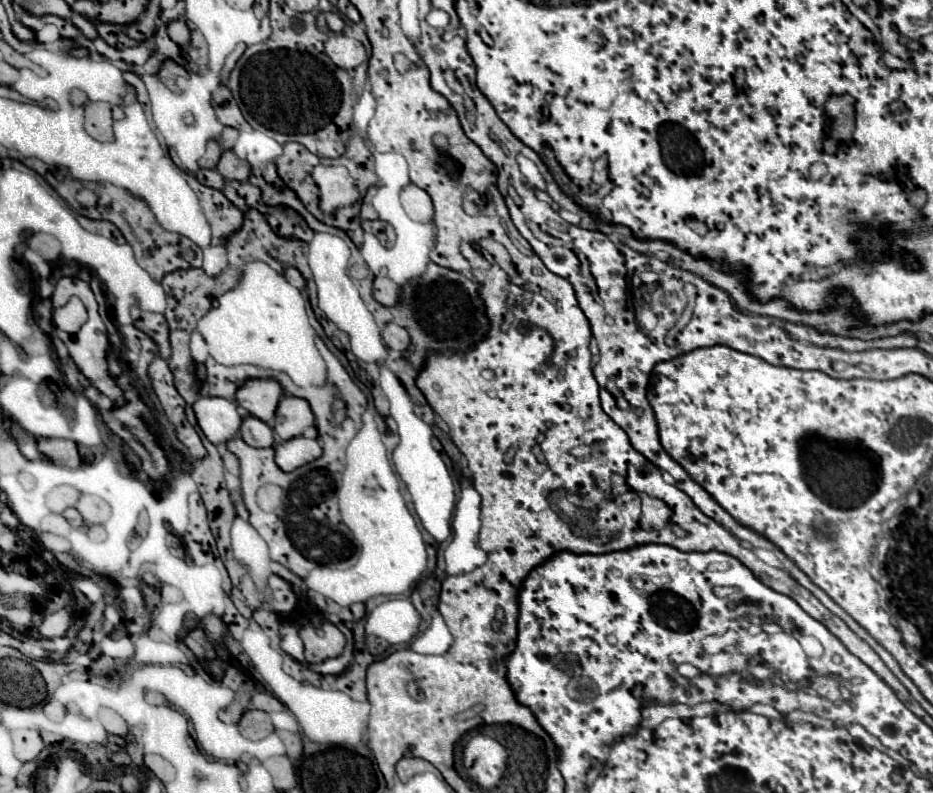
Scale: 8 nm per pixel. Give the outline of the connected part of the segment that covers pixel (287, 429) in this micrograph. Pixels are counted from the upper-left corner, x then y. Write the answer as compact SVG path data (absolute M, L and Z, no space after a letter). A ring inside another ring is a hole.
M283 395L277 407L277 421L275 421L275 433L287 441L291 437L303 435L303 431L313 425L315 415L309 407L309 401L293 397L293 395Z

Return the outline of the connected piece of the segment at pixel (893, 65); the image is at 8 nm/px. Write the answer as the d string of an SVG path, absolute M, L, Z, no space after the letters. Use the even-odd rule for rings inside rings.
M880 51L880 53L883 61L891 70L903 70L909 66L906 61L897 56L893 56L885 51Z

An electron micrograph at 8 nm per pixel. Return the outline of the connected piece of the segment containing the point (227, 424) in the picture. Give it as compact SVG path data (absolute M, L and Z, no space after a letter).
M199 397L193 403L193 409L203 433L211 443L219 445L239 433L241 415L237 413L235 401L223 397Z

